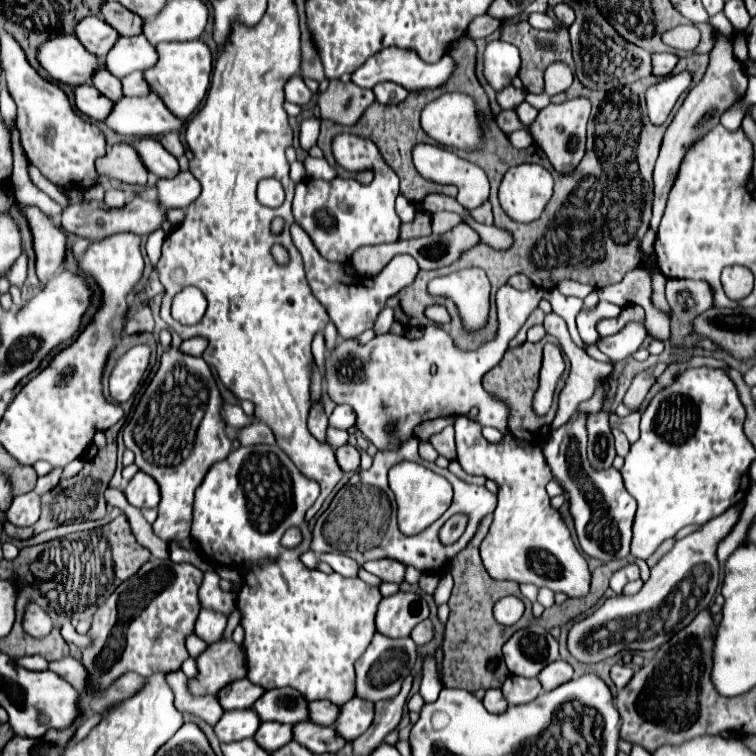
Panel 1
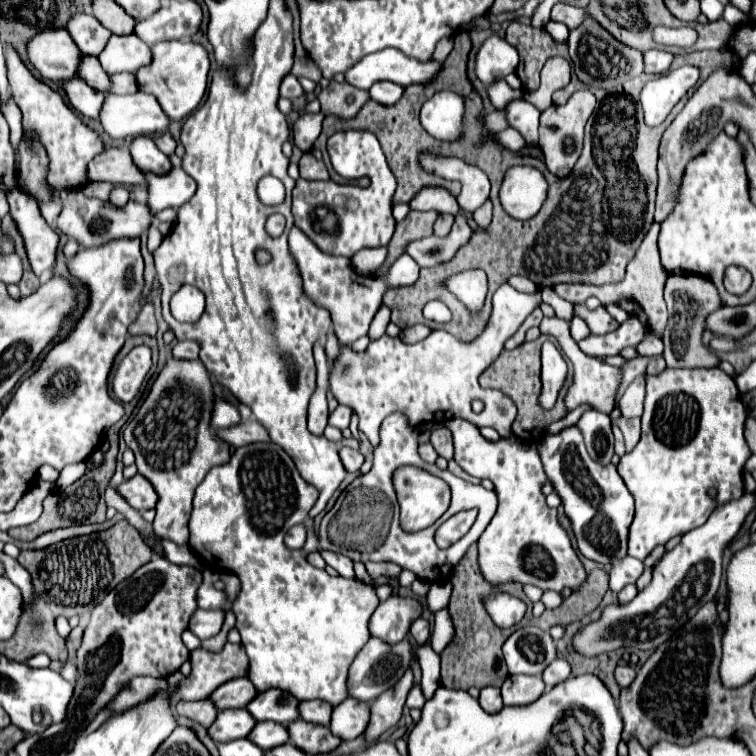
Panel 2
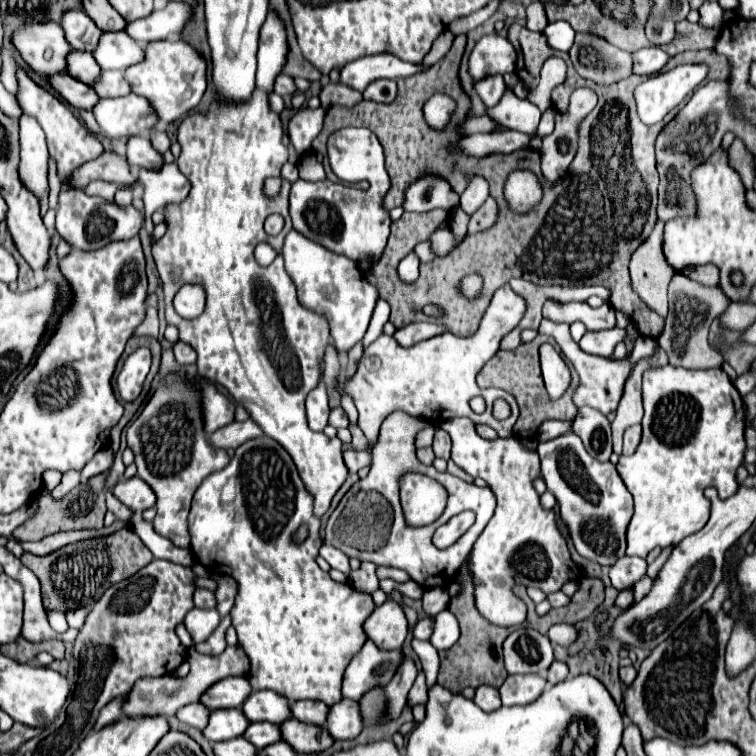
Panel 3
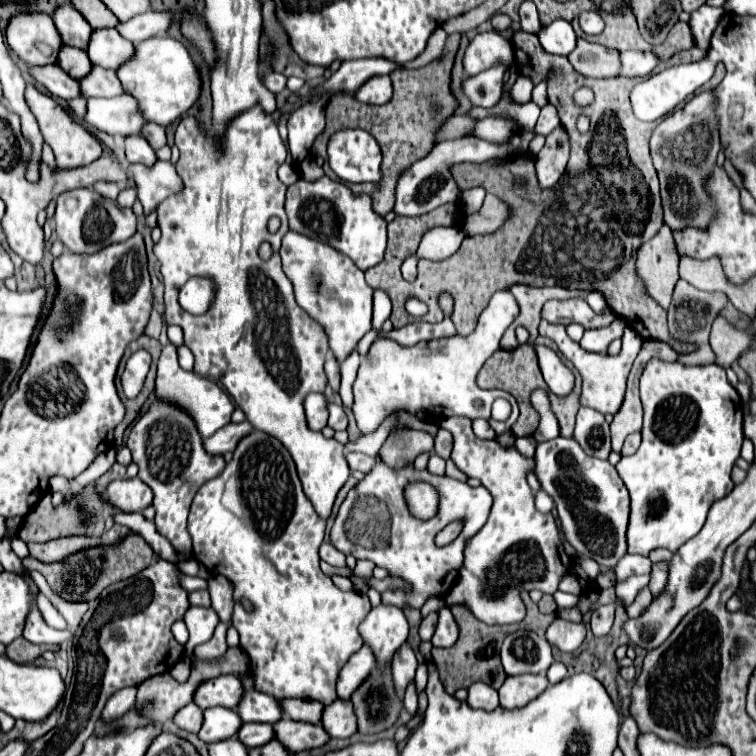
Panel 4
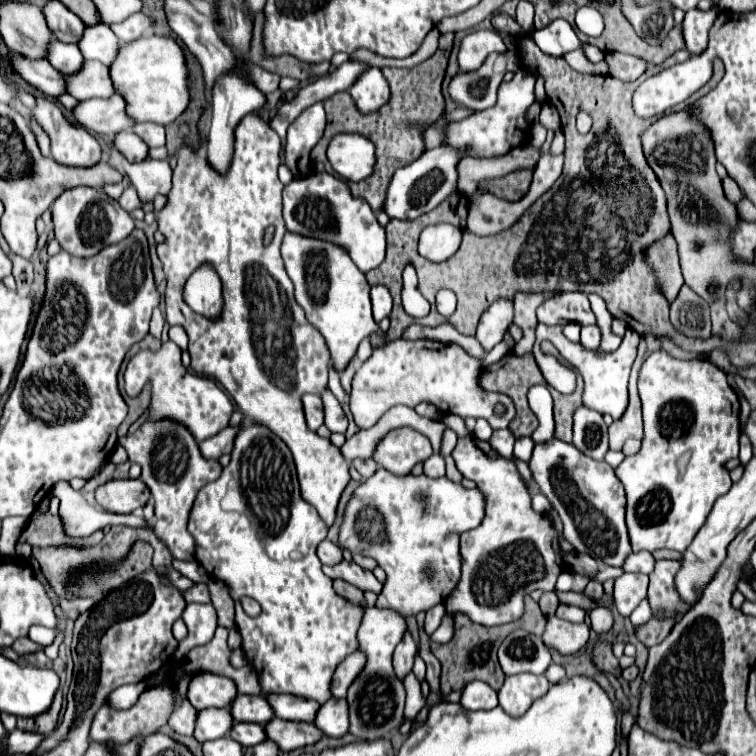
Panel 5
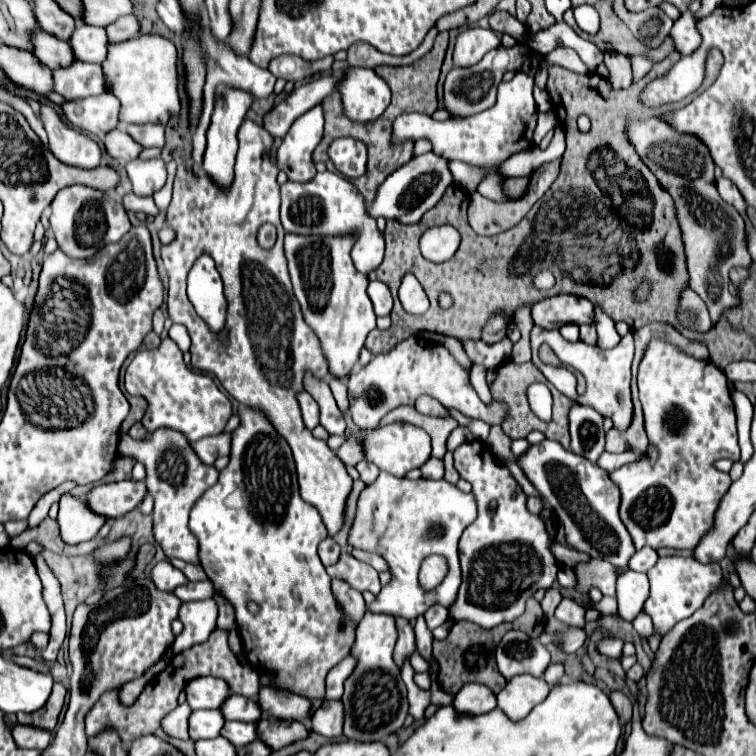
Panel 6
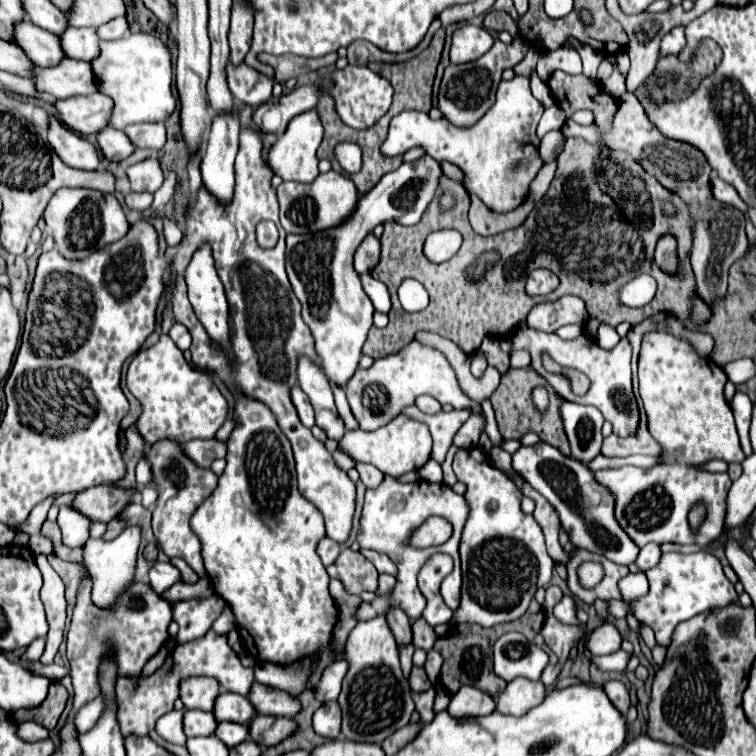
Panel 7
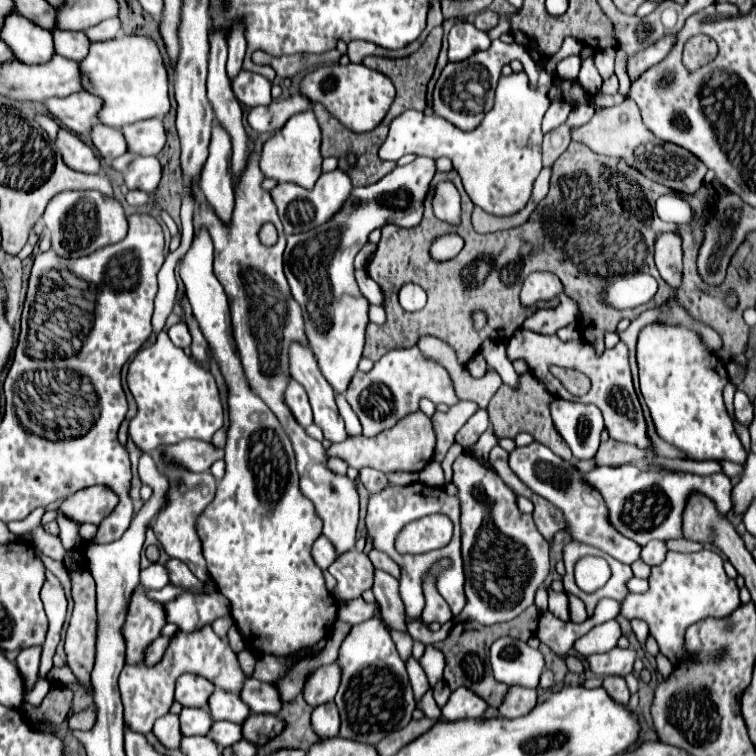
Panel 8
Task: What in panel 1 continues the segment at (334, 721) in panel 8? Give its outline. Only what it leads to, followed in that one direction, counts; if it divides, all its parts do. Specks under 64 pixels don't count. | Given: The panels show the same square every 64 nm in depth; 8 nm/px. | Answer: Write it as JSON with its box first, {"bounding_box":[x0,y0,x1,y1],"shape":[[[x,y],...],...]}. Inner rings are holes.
{"bounding_box":[334,696,374,742],"shape":[[[356,696],[340,708],[340,716],[334,728],[340,732],[340,736],[352,742],[370,728],[372,720],[374,720],[374,704]]]}

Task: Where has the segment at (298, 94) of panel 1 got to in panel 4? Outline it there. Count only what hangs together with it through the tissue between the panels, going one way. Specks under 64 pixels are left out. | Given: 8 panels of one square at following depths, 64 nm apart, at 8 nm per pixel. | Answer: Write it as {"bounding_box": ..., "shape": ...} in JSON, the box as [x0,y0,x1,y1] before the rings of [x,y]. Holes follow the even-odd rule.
{"bounding_box":[264,72,286,94],"shape":[[[270,72],[266,78],[264,78],[264,86],[268,88],[268,90],[272,90],[274,94],[278,94],[278,92],[282,92],[282,90],[286,90],[286,76],[284,74],[278,74],[278,72]]]}

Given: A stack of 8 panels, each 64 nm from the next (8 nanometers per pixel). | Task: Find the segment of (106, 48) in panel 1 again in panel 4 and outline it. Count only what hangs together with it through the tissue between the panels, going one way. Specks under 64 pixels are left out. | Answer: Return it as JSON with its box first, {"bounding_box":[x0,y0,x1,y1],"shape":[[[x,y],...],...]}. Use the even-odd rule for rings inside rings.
{"bounding_box":[52,6,94,50],"shape":[[[60,6],[52,18],[66,46],[74,46],[80,50],[88,48],[88,40],[92,38],[94,30],[90,28],[88,20],[84,20],[84,16],[76,12],[74,6]]]}

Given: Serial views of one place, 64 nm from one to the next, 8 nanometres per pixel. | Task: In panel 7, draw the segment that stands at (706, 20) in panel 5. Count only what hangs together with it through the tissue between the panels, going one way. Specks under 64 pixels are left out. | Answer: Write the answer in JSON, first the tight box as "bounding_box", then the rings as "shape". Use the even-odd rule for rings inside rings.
{"bounding_box":[660,26,686,56],"shape":[[[674,26],[664,38],[662,38],[662,46],[660,46],[660,56],[668,56],[668,54],[678,54],[686,48],[686,26]]]}

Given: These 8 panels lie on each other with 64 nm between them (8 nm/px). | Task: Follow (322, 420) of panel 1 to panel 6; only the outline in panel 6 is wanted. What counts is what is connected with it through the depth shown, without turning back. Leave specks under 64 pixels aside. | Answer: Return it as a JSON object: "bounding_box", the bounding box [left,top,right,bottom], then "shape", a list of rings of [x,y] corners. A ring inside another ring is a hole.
{"bounding_box":[298,392,320,430],"shape":[[[300,392],[298,402],[300,402],[300,408],[302,408],[302,418],[304,418],[306,428],[314,430],[320,424],[320,408],[318,408],[316,400],[308,392]]]}

